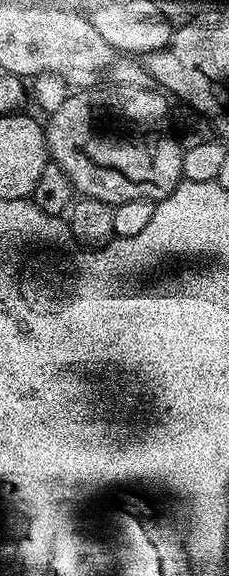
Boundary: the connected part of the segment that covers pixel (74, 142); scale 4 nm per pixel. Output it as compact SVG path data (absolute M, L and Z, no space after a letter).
M108 84L103 88L93 89L77 89L75 92L69 93L67 100L47 115L46 133L48 135L48 153L51 161L57 162L62 168L62 172L66 172L66 176L70 180L73 191L77 195L93 198L94 200L102 200L110 207L121 206L130 200L150 200L158 203L166 196L170 196L170 192L174 192L174 188L178 188L183 179L182 172L182 156L184 155L181 143L178 141L177 135L174 133L174 126L168 123L168 102L159 89L144 89L136 86L121 86Z

